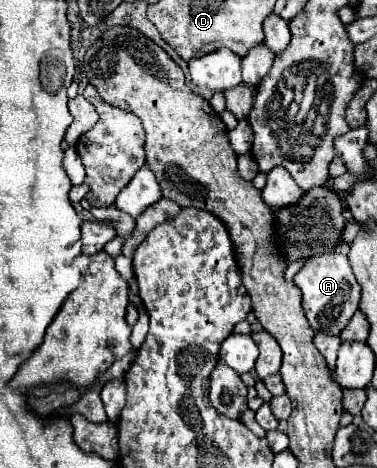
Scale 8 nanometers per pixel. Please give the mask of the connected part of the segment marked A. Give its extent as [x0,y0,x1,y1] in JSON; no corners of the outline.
[293,252,361,336]

